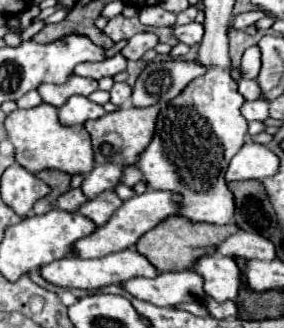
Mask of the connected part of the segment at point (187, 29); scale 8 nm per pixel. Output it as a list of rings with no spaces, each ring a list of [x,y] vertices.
[[[188,23],[188,25],[174,25],[174,35],[178,41],[186,43],[186,45],[196,45],[202,41],[202,33],[204,27],[200,23]]]

